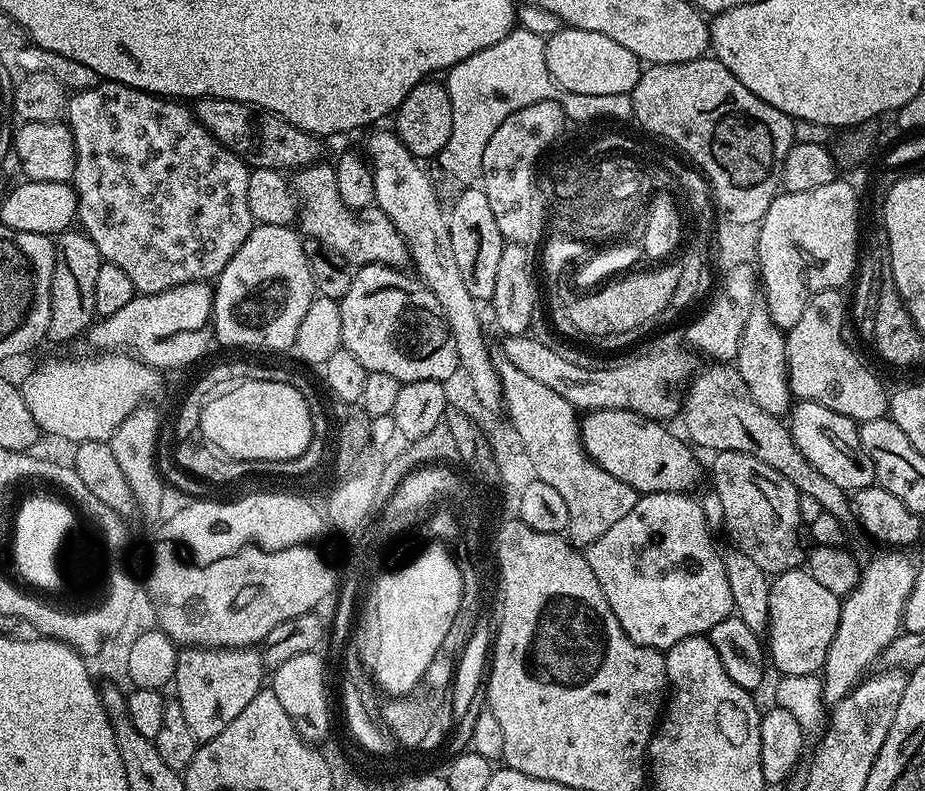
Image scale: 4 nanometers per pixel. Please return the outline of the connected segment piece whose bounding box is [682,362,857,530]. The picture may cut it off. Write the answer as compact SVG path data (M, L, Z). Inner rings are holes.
M716 362L708 367L712 368L701 367L693 375L682 396L682 417L684 428L688 431L687 439L697 449L712 448L713 453L750 454L758 458L758 462L766 462L766 466L778 470L782 478L790 478L800 494L811 494L813 498L818 498L818 502L822 502L822 510L834 514L845 530L851 529L851 524L855 525L857 519L849 493L834 486L830 478L814 470L814 466L802 458L802 450L794 446L787 423L779 416L766 414L766 410L762 410L762 406L750 398L746 382L742 382L742 374L738 374L735 366L728 362Z

